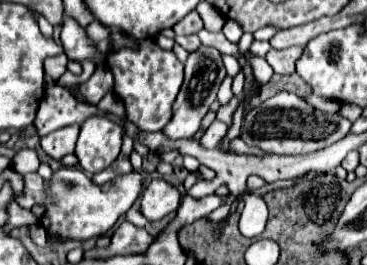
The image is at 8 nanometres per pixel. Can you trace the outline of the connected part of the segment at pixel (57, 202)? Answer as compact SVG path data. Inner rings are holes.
M60 168L54 172L52 180L48 184L42 182L42 178L34 174L24 176L24 190L22 196L16 198L16 202L22 208L32 208L36 204L44 204L46 212L42 216L42 226L46 228L50 236L50 244L54 244L54 238L74 238L74 240L88 240L88 238L98 238L106 234L116 220L130 210L130 206L140 198L142 190L146 188L148 178L142 172L128 172L120 174L114 180L98 186L94 184L82 170L76 168ZM72 180L72 186L68 182Z

